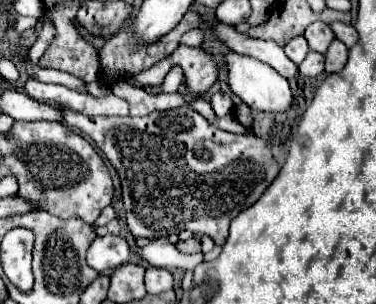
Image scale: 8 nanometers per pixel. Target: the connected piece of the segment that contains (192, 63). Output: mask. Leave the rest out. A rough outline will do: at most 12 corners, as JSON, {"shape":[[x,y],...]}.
{"shape":[[179,45],[151,71],[181,65],[185,83],[205,93],[219,77],[211,53]]}

